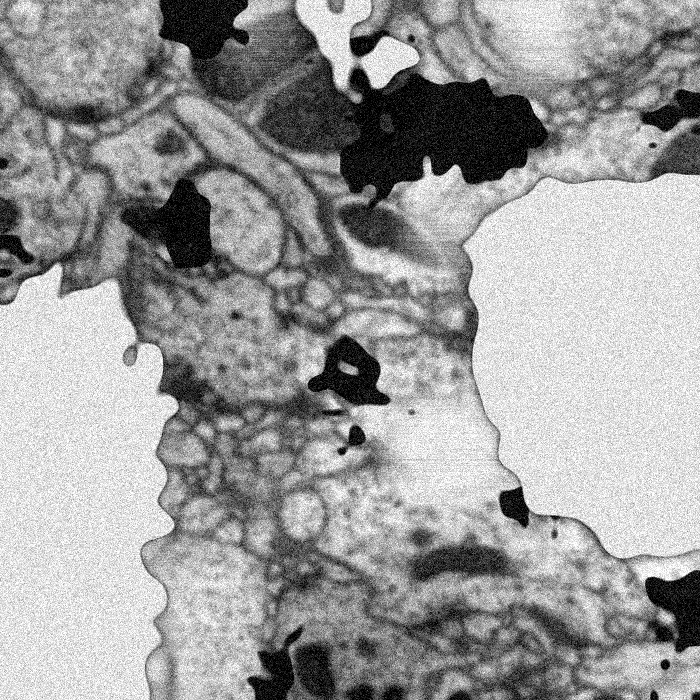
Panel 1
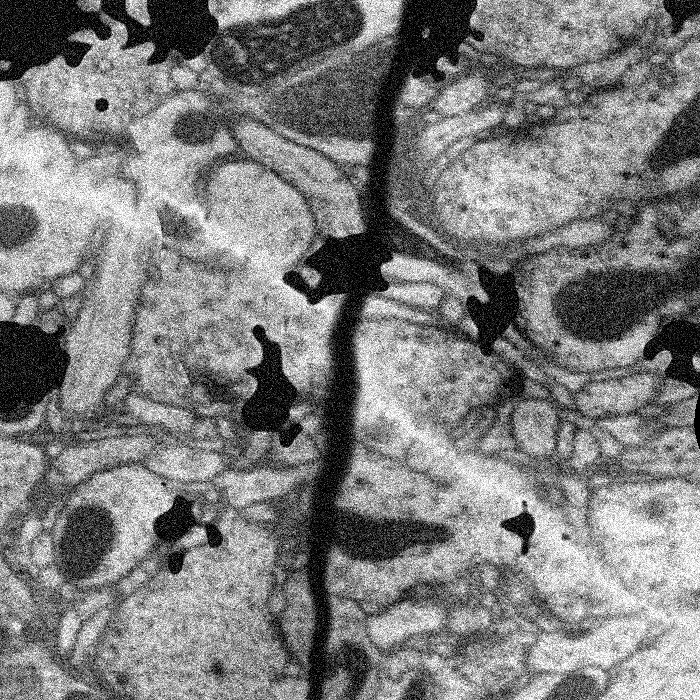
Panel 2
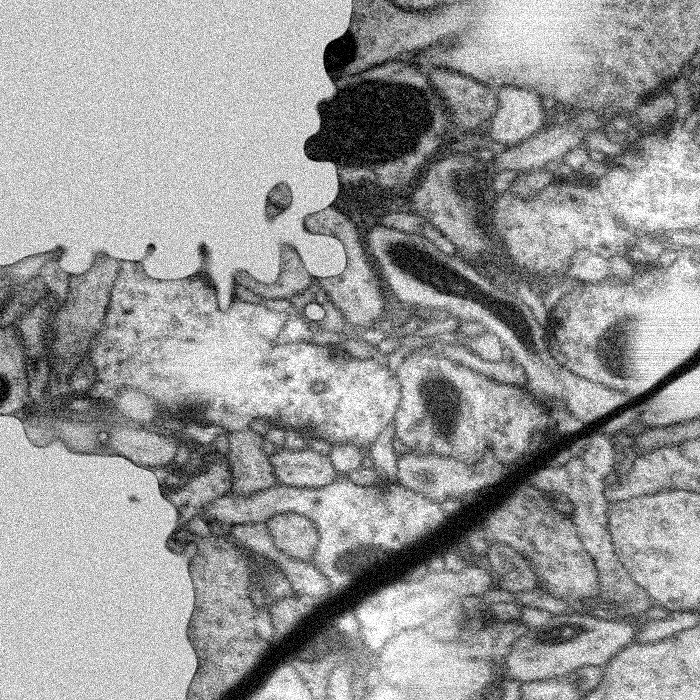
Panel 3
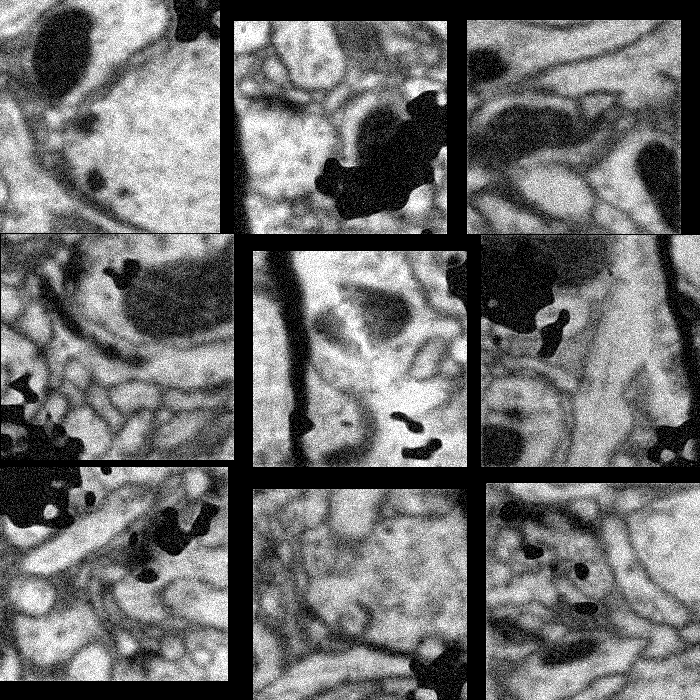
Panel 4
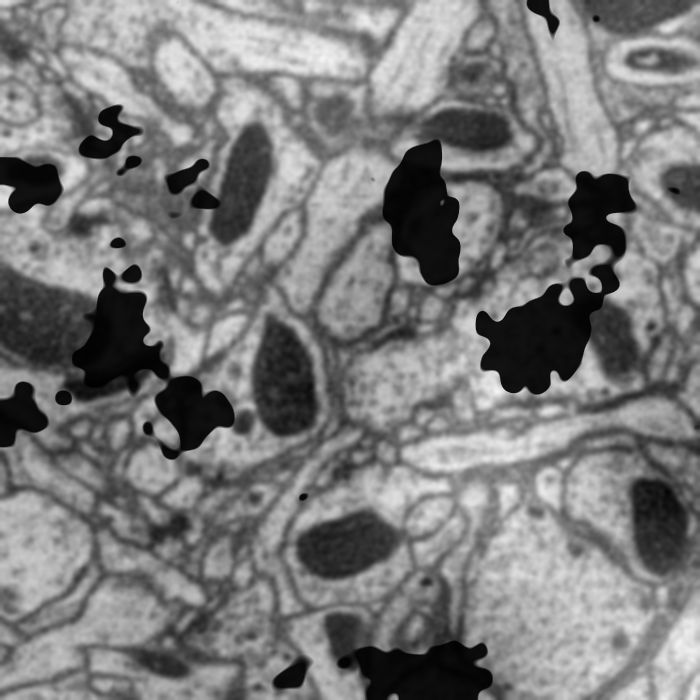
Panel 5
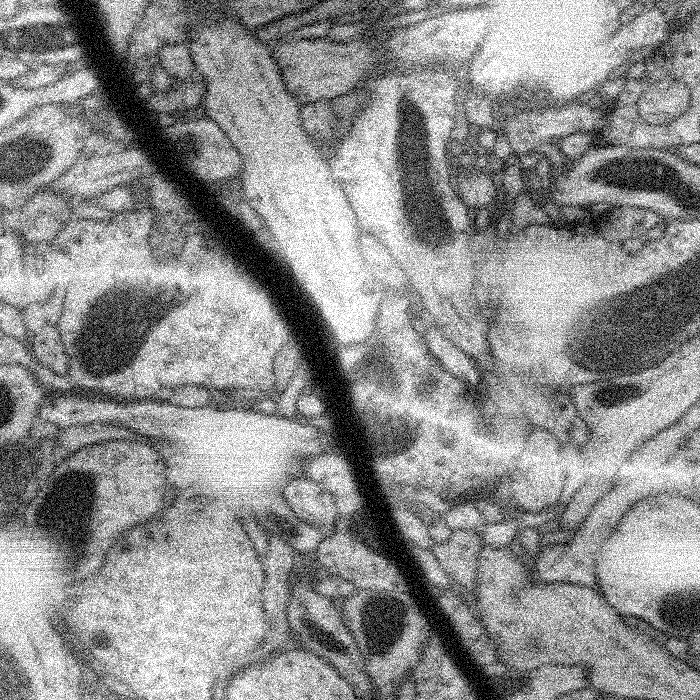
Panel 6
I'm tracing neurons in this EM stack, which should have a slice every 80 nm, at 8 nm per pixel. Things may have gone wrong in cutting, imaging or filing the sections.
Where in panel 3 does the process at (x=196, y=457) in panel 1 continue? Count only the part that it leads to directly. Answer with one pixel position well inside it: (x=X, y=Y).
(x=145, y=449)

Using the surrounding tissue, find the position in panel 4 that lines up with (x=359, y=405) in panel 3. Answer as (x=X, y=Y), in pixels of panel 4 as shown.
(x=304, y=153)

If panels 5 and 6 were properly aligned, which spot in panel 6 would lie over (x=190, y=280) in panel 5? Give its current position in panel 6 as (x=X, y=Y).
(x=474, y=291)

